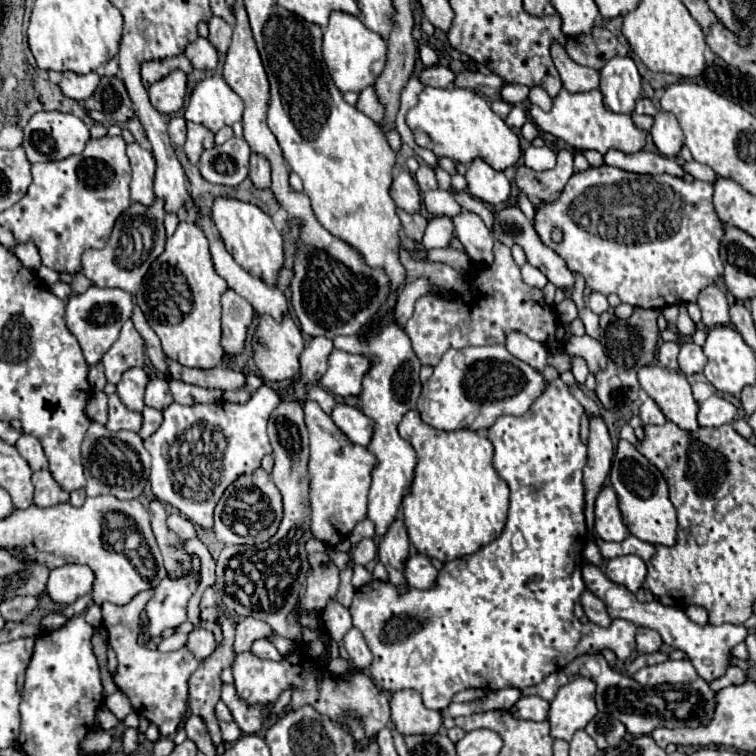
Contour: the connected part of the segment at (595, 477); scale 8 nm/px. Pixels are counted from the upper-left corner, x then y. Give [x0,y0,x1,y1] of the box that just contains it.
[583,416,613,530]

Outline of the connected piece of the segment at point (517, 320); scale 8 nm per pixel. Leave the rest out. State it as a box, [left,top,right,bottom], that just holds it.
[405,242,563,366]

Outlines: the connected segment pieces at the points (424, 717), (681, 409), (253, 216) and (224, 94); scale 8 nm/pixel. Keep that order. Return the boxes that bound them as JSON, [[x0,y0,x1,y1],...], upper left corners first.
[[391,690,441,736],[639,364,699,432],[211,198,283,284],[185,76,243,134]]

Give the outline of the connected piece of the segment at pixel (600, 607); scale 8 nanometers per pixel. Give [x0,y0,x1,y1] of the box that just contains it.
[581,590,613,628]

